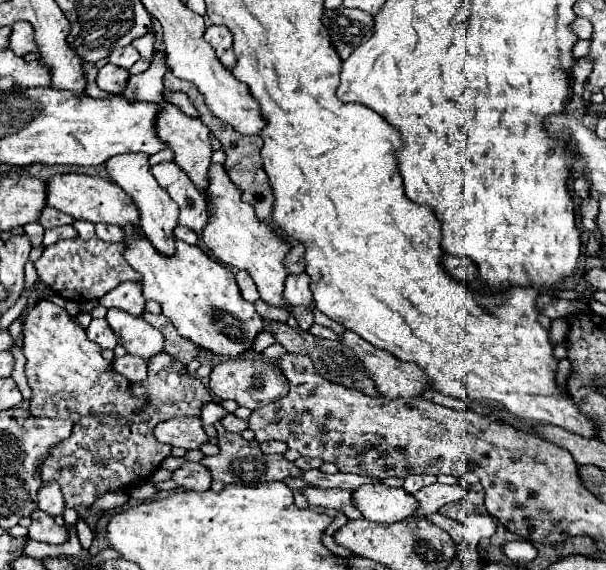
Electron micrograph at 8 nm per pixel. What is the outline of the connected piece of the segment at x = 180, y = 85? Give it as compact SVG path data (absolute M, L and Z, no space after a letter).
M171 71L165 73L163 85L165 85L167 89L171 89L171 91L181 91L181 93L185 93L185 95L193 101L193 105L195 105L197 111L201 113L201 121L209 127L211 135L221 141L221 147L223 147L223 151L225 151L225 155L227 155L227 161L223 163L223 167L225 167L229 179L235 183L235 187L241 189L243 199L255 207L257 217L259 217L259 219L269 219L269 217L271 217L271 211L273 211L273 199L275 199L275 197L273 197L273 191L271 191L269 177L267 177L267 173L265 173L265 169L263 169L261 155L259 155L261 145L263 145L263 139L261 139L259 135L247 135L247 137L245 137L245 135L237 133L233 127L229 127L227 123L215 119L215 117L209 113L209 109L205 107L203 95L199 95L199 89L197 89L193 83L187 83L187 81L183 81L183 79L177 79Z

